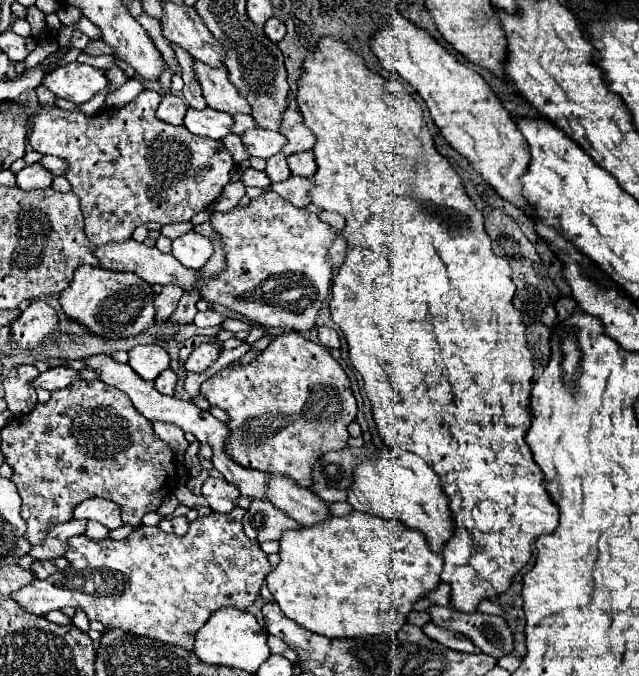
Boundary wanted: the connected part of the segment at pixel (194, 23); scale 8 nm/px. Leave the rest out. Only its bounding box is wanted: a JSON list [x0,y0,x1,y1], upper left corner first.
[161,3,225,67]

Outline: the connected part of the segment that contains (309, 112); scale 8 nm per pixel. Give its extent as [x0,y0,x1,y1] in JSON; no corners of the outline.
[297,37,559,613]

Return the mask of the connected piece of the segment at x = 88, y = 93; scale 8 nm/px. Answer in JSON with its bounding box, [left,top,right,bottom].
[41,61,109,105]

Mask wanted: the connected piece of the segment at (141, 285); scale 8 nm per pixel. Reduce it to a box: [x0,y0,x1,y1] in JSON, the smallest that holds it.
[59,265,155,339]

